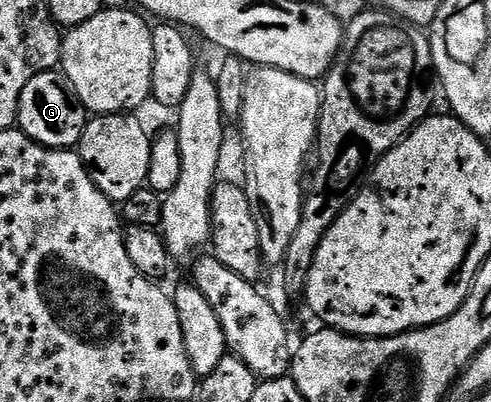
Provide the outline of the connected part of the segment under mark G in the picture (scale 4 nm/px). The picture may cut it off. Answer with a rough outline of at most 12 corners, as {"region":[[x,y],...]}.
{"region":[[61,70],[20,93],[18,127],[45,147],[77,148],[86,107]]}

